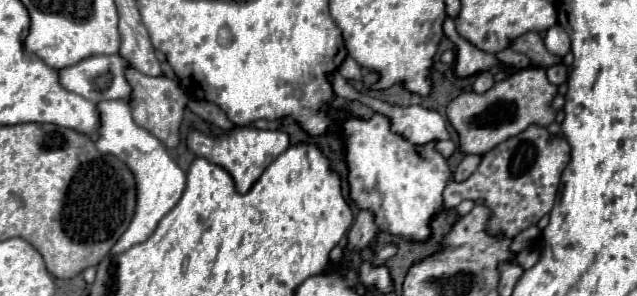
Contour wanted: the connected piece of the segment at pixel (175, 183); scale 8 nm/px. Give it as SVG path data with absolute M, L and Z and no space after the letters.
M100 101L98 111L100 111L100 131L98 131L100 137L96 141L96 147L100 147L100 153L116 155L120 161L124 161L136 179L136 211L132 223L108 253L118 255L130 249L132 245L146 241L150 233L156 229L158 221L180 201L184 193L186 173L170 159L168 151L154 135L150 135L146 129L134 123L130 105L126 101Z

